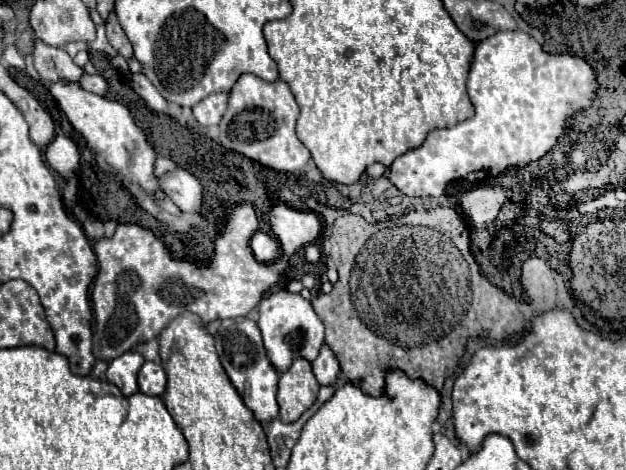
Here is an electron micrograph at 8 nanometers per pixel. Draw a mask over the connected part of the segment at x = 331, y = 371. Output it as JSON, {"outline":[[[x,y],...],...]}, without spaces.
{"outline":[[[323,344],[317,360],[313,362],[313,374],[319,380],[321,386],[331,386],[337,382],[337,374],[339,374],[339,362],[333,356],[331,348],[327,344]]]}

